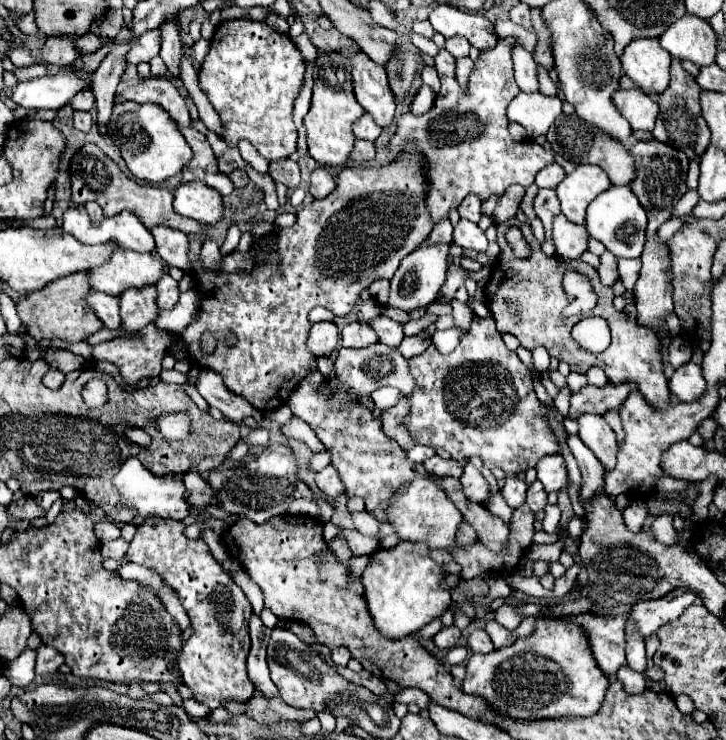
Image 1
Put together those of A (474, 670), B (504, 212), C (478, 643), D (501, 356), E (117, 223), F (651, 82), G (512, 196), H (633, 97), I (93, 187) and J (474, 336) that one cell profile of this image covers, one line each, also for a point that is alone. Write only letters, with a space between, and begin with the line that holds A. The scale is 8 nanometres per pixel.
A
B G
C
D J
E
F
H
I

